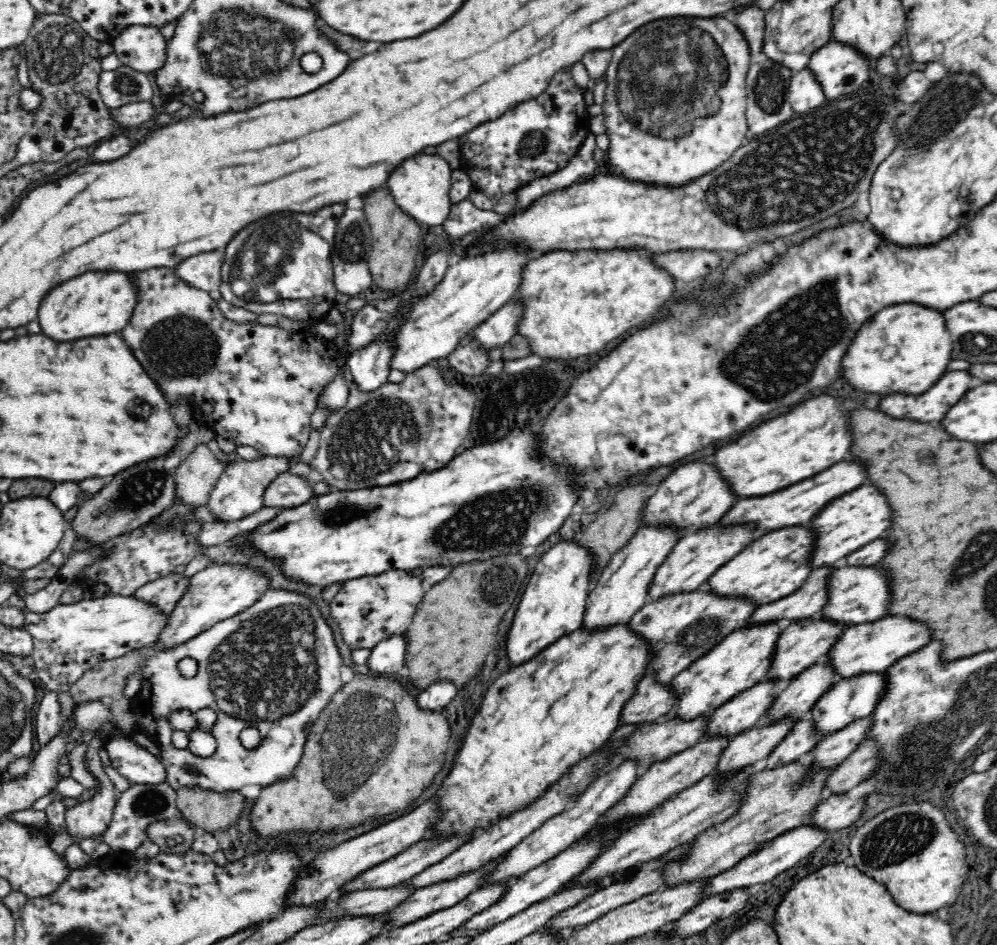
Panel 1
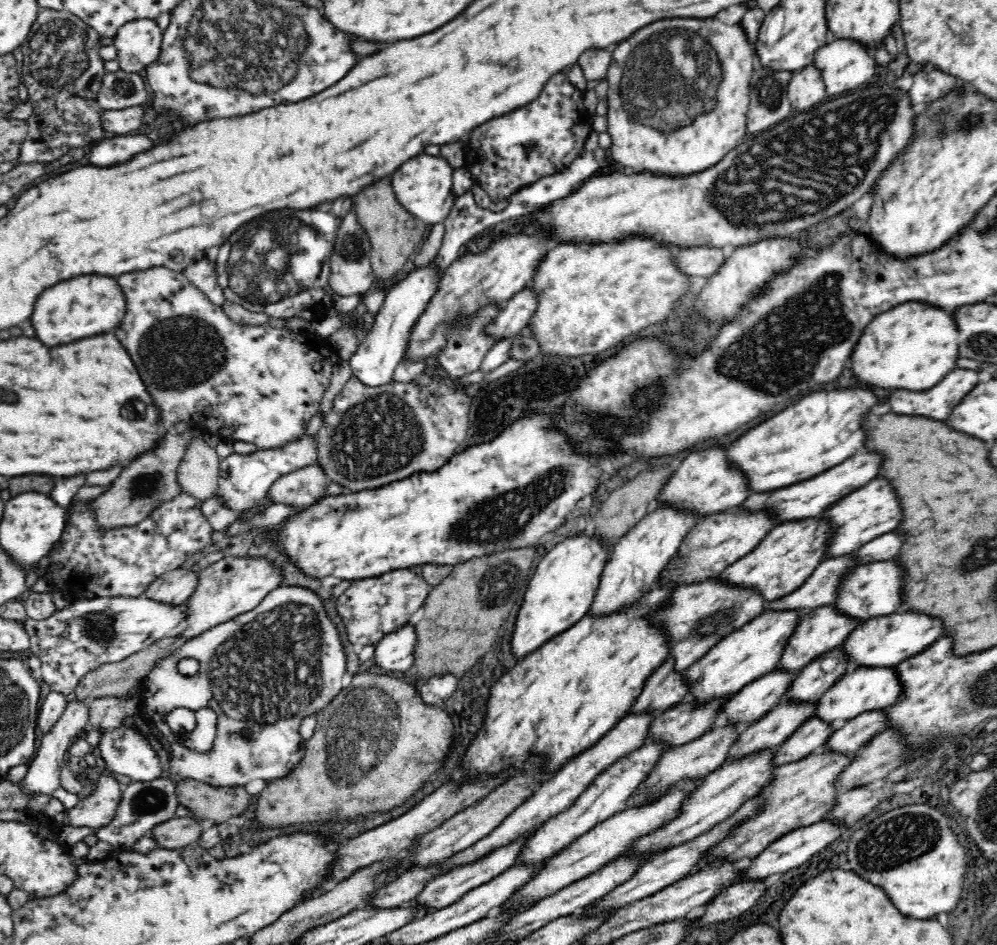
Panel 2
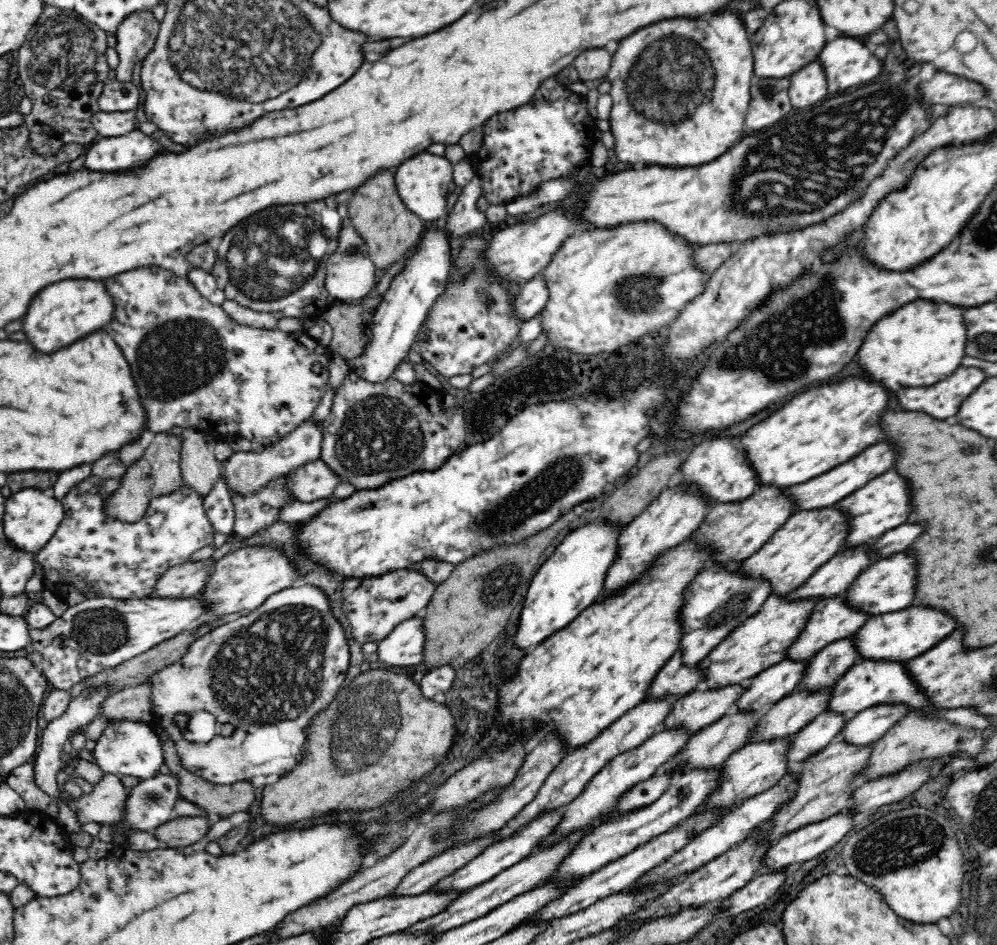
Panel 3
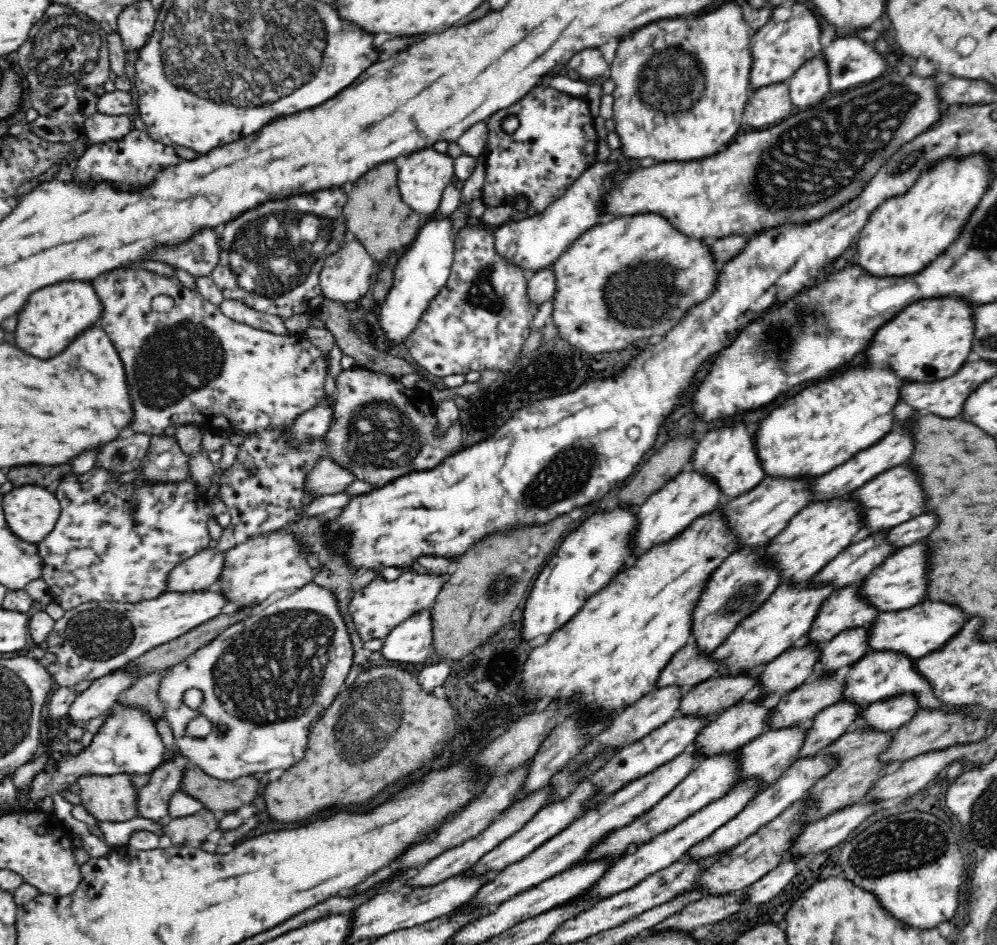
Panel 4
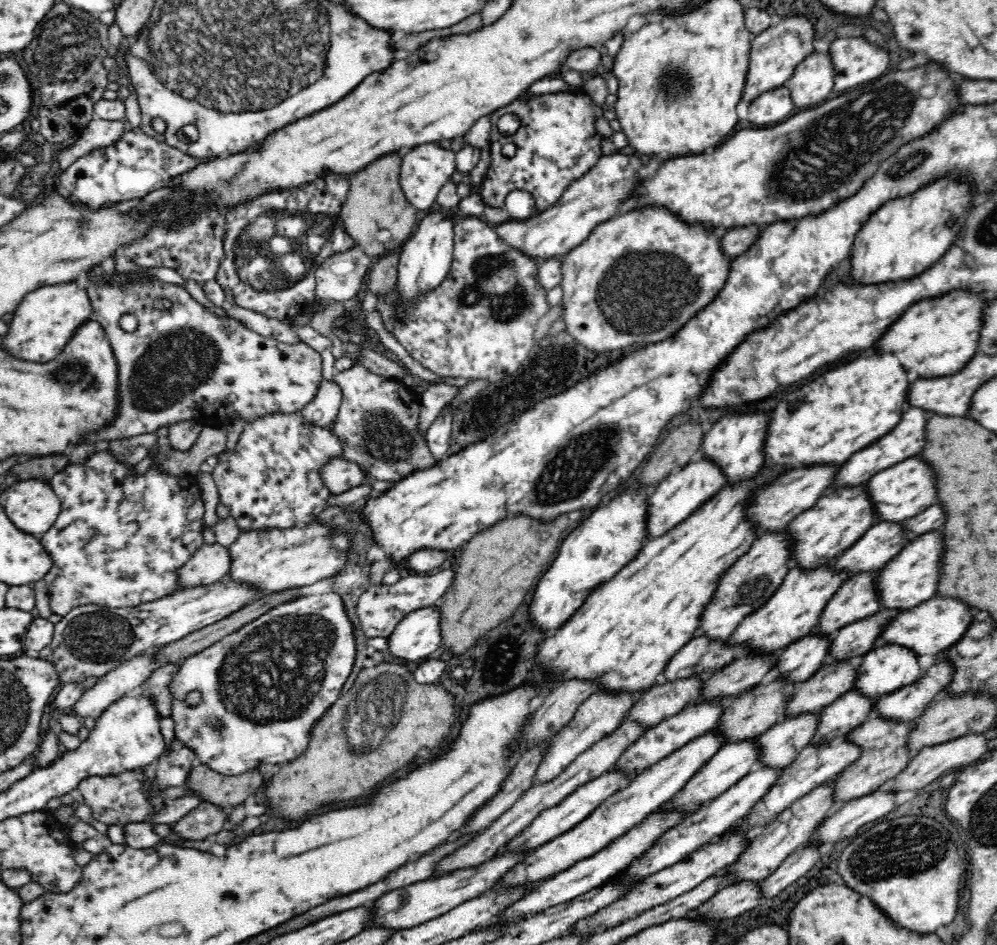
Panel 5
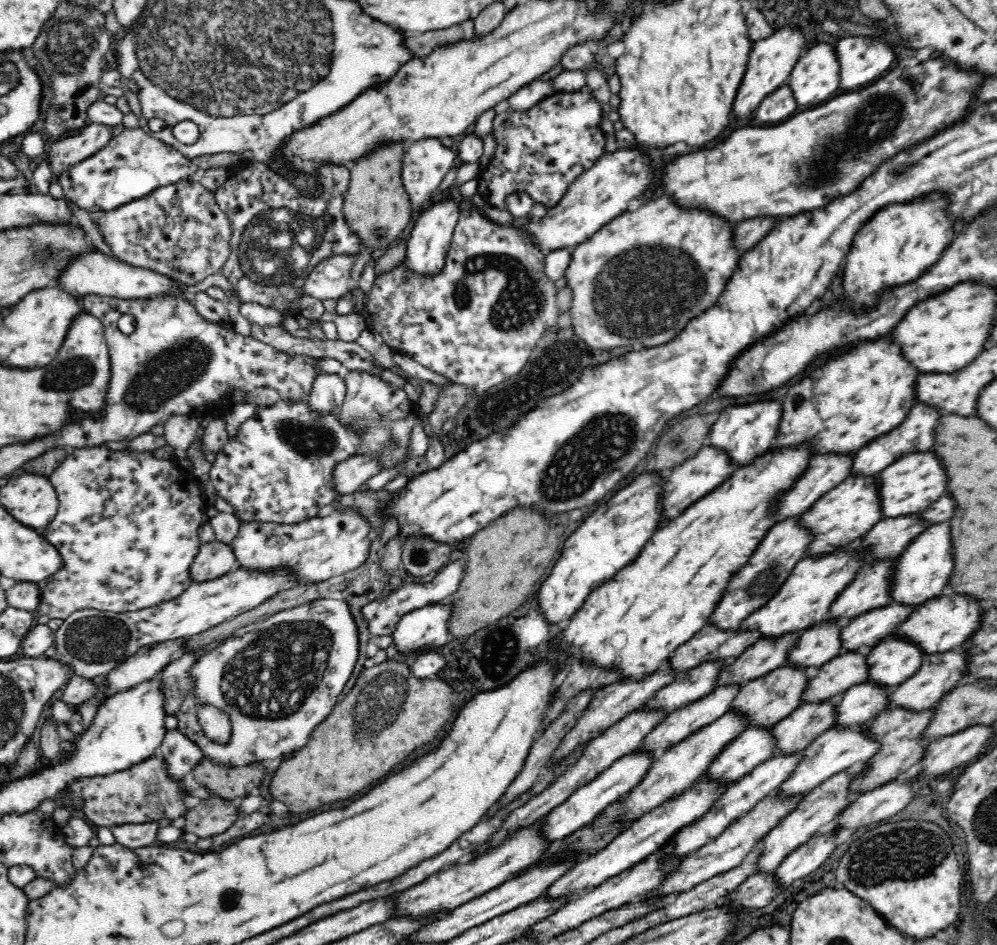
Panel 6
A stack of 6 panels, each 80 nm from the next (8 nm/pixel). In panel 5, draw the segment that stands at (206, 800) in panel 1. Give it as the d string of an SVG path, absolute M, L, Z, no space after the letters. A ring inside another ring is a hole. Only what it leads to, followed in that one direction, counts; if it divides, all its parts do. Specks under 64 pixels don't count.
M204 762L196 763L188 779L189 786L202 800L213 802L223 808L244 803L248 796L255 794L262 786L264 780L258 767L230 776L210 768Z

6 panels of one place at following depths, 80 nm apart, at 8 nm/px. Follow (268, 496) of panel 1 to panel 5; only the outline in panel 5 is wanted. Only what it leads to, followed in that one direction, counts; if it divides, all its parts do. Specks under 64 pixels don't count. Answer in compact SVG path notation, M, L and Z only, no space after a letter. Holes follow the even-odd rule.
M334 458L328 462L322 467L321 477L332 496L361 486L368 478L367 472L360 465L344 458Z

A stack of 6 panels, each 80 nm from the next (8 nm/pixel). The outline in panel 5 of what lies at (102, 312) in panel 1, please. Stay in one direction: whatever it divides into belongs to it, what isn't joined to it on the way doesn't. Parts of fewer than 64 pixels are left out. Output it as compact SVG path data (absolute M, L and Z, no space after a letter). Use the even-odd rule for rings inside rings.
M74 283L56 284L56 286L48 286L48 288L38 288L34 292L30 292L22 304L14 310L12 322L8 326L8 334L2 338L2 348L6 352L10 352L14 358L18 360L26 360L26 362L50 362L60 354L62 348L70 340L71 336L76 332L76 328L86 322L92 316L92 305L88 299L86 289L80 289Z

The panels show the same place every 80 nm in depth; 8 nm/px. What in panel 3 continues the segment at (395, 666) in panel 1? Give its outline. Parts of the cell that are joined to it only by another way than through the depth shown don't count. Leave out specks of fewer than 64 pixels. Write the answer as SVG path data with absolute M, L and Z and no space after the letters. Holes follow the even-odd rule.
M410 617L395 626L379 643L377 653L390 666L414 666L423 662L423 618Z

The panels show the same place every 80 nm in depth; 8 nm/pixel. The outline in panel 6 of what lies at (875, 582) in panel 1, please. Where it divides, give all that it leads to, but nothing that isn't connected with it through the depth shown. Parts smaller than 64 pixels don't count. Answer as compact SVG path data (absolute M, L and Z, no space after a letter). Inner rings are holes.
M936 524L926 528L904 549L896 564L891 599L902 604L919 605L926 600L933 599L944 594L944 588L948 586L948 580L954 570L954 548L950 538L950 524Z

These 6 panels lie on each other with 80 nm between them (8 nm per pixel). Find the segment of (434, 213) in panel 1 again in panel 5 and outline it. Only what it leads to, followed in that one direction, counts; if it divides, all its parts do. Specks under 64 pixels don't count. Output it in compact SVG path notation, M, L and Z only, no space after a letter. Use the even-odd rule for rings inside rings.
M437 142L420 144L402 156L399 183L410 204L418 210L430 210L437 207L436 196L456 169L455 152L451 148L441 147Z

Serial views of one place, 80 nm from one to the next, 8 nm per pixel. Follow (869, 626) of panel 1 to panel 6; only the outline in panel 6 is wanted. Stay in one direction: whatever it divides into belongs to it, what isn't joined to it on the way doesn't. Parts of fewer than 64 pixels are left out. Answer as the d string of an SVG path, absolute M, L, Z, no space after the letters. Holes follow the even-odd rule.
M944 594L926 600L912 611L910 616L899 625L894 634L901 636L921 648L925 655L944 653L953 649L963 648L978 630L981 623L981 610L972 596L966 594Z

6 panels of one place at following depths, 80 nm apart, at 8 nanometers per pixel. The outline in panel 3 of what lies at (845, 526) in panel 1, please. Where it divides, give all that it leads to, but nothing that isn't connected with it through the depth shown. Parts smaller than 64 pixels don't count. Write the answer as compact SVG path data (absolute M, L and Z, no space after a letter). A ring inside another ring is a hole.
M895 468L883 472L882 476L873 478L863 488L846 496L836 504L845 512L851 529L844 548L858 546L862 542L869 543L880 538L880 534L888 532L890 528L904 524L908 520L908 516L912 514L912 510L910 510L912 502L910 500L912 500L910 498L910 486Z

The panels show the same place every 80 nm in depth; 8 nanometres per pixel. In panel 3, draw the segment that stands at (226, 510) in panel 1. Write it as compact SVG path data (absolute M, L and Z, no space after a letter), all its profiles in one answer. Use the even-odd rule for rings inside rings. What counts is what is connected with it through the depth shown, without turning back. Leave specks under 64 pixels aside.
M310 416L310 419L302 422L302 425L298 425L295 430L292 430L274 446L261 450L260 454L251 454L250 451L232 453L225 463L221 463L227 487L230 487L236 493L240 493L240 495L252 495L266 486L267 483L270 483L274 476L286 474L294 468L321 459L323 436L324 426L322 426L322 422L318 424Z

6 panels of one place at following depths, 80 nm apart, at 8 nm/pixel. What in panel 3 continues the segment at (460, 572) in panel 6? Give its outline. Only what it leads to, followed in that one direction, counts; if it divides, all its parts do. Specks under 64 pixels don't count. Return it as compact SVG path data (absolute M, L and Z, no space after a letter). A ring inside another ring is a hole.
M396 569L394 572L377 577L363 577L363 581L348 598L342 601L343 613L348 617L352 636L360 644L364 642L379 643L401 622L426 608L438 584L414 569Z

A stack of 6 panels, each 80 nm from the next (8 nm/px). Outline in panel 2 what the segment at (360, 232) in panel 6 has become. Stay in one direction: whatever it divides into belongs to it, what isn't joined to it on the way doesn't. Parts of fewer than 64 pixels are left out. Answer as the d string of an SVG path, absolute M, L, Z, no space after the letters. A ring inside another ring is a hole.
M380 180L378 184L362 190L354 202L357 224L366 231L370 241L370 260L373 271L381 284L395 282L404 274L404 264L408 256L414 252L416 244L426 238L429 227L422 220L414 218L394 196L390 180Z

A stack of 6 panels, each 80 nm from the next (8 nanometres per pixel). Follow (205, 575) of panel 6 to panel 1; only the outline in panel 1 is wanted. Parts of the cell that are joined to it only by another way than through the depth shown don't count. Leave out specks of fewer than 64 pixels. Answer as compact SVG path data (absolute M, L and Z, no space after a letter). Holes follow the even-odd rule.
M172 572L168 576L144 584L133 596L138 600L155 604L165 614L171 614L178 601L186 594L189 578L183 575L183 572Z

